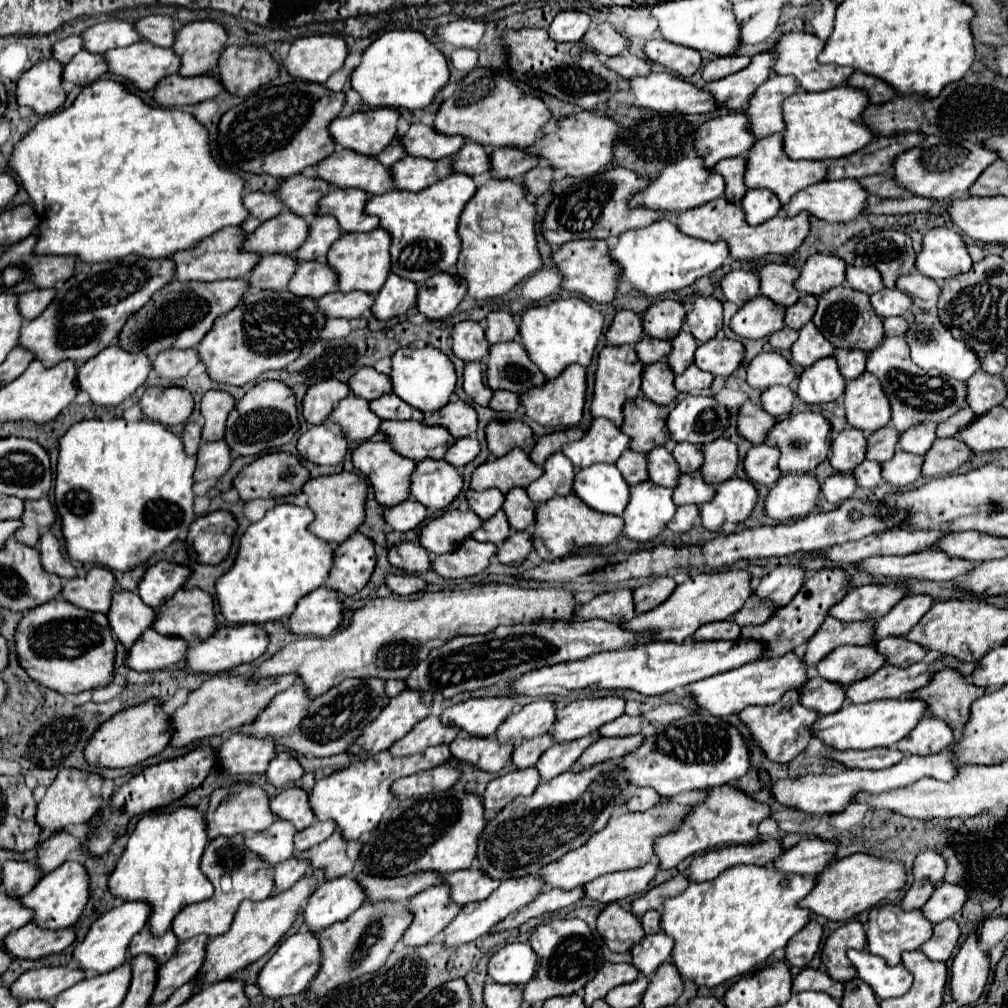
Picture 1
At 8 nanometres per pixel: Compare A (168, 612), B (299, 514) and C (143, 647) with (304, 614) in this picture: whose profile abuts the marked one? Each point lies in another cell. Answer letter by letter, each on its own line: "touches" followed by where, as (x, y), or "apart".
A: apart
B: touches (300, 599)
C: apart

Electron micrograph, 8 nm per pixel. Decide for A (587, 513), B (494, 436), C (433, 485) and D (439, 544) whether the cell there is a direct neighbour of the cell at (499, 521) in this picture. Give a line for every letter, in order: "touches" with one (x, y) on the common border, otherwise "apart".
A: apart
B: apart
C: apart
D: touches (477, 528)

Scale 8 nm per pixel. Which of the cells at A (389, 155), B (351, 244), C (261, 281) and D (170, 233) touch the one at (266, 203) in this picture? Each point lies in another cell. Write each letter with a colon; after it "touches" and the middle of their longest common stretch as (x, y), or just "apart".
A: apart
B: apart
C: apart
D: touches (245, 207)

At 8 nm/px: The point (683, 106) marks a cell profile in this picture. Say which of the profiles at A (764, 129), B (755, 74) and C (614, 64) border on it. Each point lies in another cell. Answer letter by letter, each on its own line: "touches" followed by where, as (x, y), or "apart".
A: apart
B: touches (711, 95)
C: touches (637, 76)

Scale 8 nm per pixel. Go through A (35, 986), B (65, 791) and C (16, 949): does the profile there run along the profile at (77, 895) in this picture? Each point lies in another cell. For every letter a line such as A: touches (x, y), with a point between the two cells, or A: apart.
A: apart
B: apart
C: touches (50, 929)

